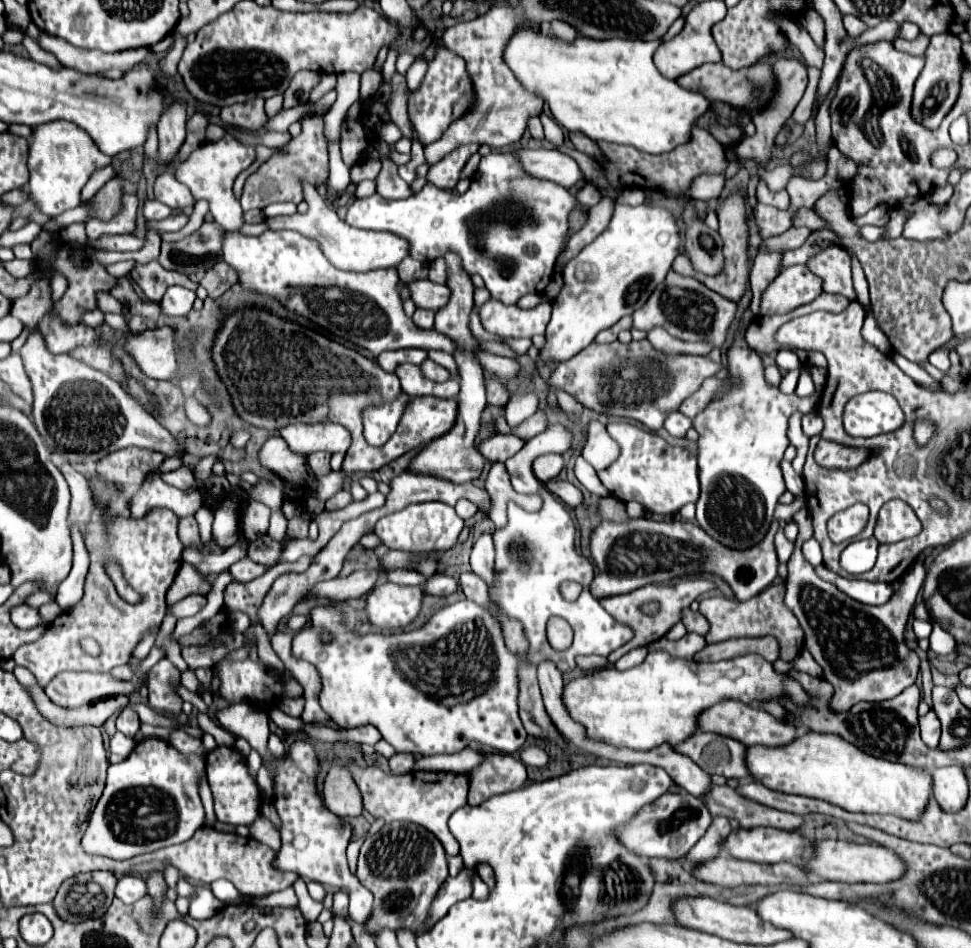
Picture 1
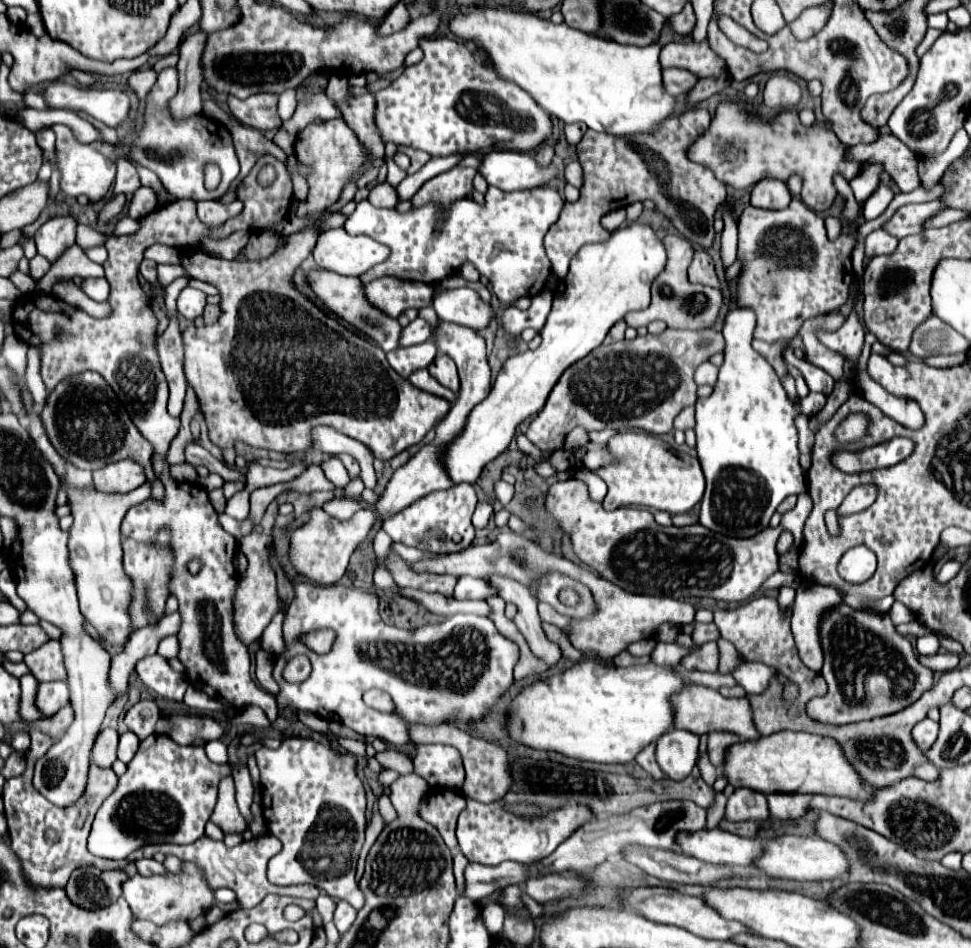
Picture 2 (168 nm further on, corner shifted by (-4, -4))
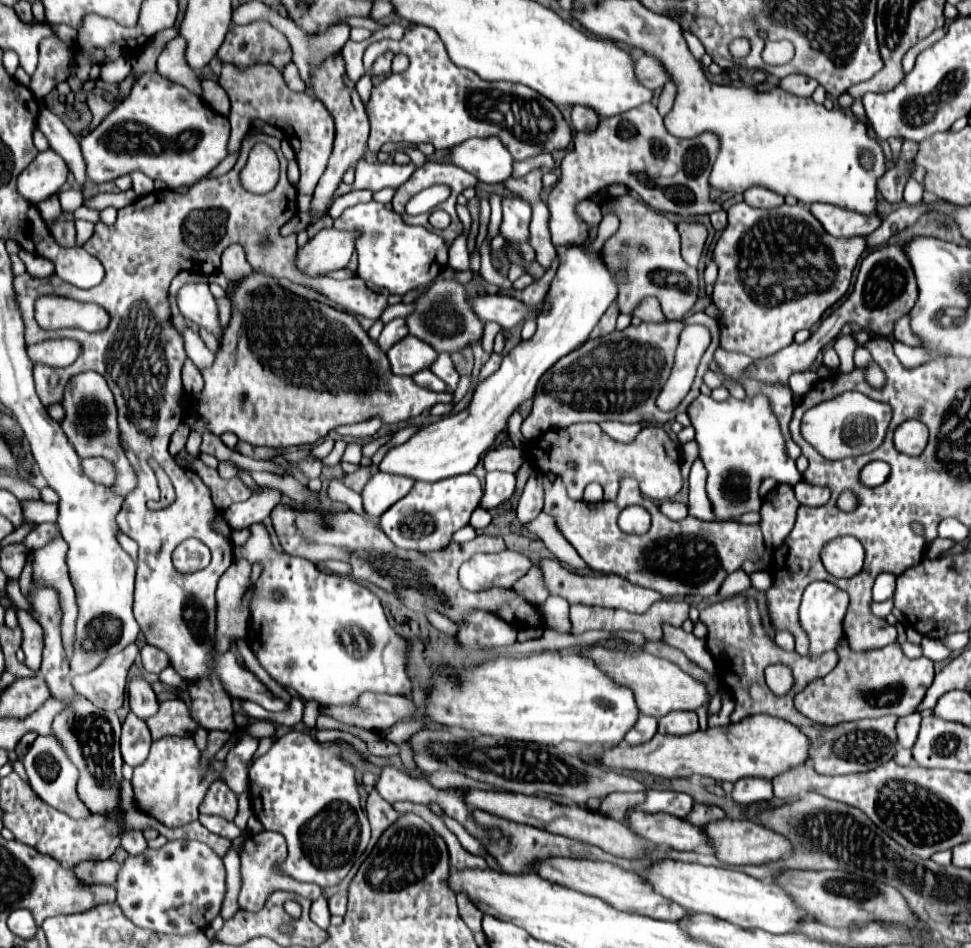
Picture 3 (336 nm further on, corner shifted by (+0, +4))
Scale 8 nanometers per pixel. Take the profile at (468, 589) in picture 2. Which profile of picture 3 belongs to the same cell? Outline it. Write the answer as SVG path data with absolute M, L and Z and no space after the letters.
M519 551L475 553L459 569L459 581L469 591L513 587L529 569L531 559Z

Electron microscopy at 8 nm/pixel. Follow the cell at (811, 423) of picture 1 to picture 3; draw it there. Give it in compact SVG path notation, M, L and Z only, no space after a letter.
M847 333L847 335L839 335L837 339L835 339L835 351L837 351L837 355L839 355L839 359L841 359L841 365L839 365L839 373L849 373L849 371L853 371L853 353L855 353L855 349L859 347L857 345L857 341L855 341L855 337L851 335L851 333Z

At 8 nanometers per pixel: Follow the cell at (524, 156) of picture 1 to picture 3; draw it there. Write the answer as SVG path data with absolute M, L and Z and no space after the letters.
M499 137L467 139L449 151L449 163L469 171L483 183L501 183L513 171L511 153Z

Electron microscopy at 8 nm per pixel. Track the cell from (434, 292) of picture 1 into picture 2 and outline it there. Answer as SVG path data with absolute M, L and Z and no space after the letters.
M469 287L437 293L433 297L433 309L441 321L465 325L475 331L485 329L493 317L491 305L483 303Z

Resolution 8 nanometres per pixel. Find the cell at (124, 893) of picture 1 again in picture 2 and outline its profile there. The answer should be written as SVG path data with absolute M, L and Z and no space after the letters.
M183 863L181 875L169 873L169 875L143 877L137 873L135 877L125 881L123 897L137 919L147 919L153 921L155 925L163 925L175 919L193 921L199 913L205 913L213 903L213 889L209 889L207 881L201 877L201 873L195 869L193 863Z

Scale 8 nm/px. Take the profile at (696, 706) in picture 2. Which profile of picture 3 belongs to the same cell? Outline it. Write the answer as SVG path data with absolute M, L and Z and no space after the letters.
M593 645L581 651L583 657L593 659L593 663L613 681L633 689L635 701L637 701L637 709L643 715L651 715L651 717L663 717L669 711L695 711L697 707L701 707L707 701L707 691L705 685L695 681L693 677L689 677L687 673L683 673L677 665L673 665L667 659L659 659L655 655L643 653L643 651L635 651L635 653L625 653L625 651L617 651L617 649L609 649L603 645Z

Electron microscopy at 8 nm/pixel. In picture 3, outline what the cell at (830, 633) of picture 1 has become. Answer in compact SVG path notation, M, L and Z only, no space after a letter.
M841 643L841 659L837 667L829 675L809 683L801 693L795 695L793 703L801 715L819 725L875 719L881 715L901 717L917 711L917 705L923 701L929 685L933 683L933 675L933 661L925 657L905 657L899 643L865 653L855 653L847 647L847 643Z

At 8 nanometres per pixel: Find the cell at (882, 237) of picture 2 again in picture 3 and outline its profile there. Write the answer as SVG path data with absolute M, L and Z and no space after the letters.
M737 203L727 213L729 225L713 249L713 261L719 267L713 287L713 303L721 311L717 323L719 327L723 325L719 347L749 355L751 359L769 357L791 345L797 331L811 329L821 319L821 315L847 293L853 269L865 251L865 237L837 239L825 233L811 211L799 203L793 207L781 205L771 211Z

